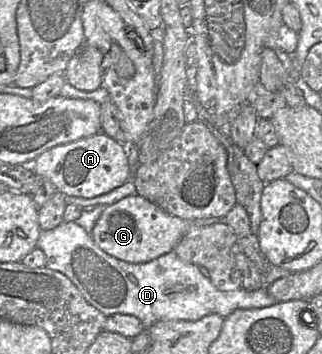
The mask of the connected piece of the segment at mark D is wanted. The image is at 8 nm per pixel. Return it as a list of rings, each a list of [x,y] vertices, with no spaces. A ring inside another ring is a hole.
[[[75,221],[62,222],[49,231],[41,230],[37,247],[46,255],[45,267],[64,274],[75,285],[83,298],[105,317],[114,314],[132,315],[142,323],[144,330],[159,321],[196,321],[209,314],[225,318],[238,309],[263,308],[277,303],[269,296],[265,286],[255,291],[247,291],[241,287],[234,291],[216,289],[210,279],[201,274],[198,266],[182,261],[174,251],[147,263],[132,264],[119,260],[102,251],[93,241],[91,234],[88,234]]]

